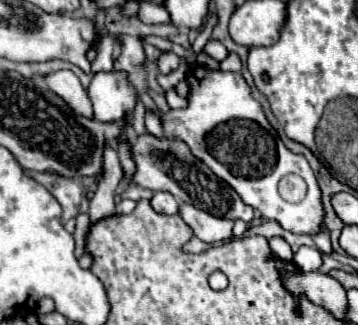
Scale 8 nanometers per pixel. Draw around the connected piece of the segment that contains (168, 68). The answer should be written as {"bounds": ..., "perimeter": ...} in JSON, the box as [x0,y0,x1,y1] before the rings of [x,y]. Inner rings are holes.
{"bounds":[157,53,181,75],"perimeter":[[[161,53],[161,57],[157,59],[157,69],[159,69],[159,73],[163,73],[163,75],[169,75],[171,71],[175,71],[177,67],[179,67],[179,63],[181,63],[181,59],[175,55],[175,53]]]}

